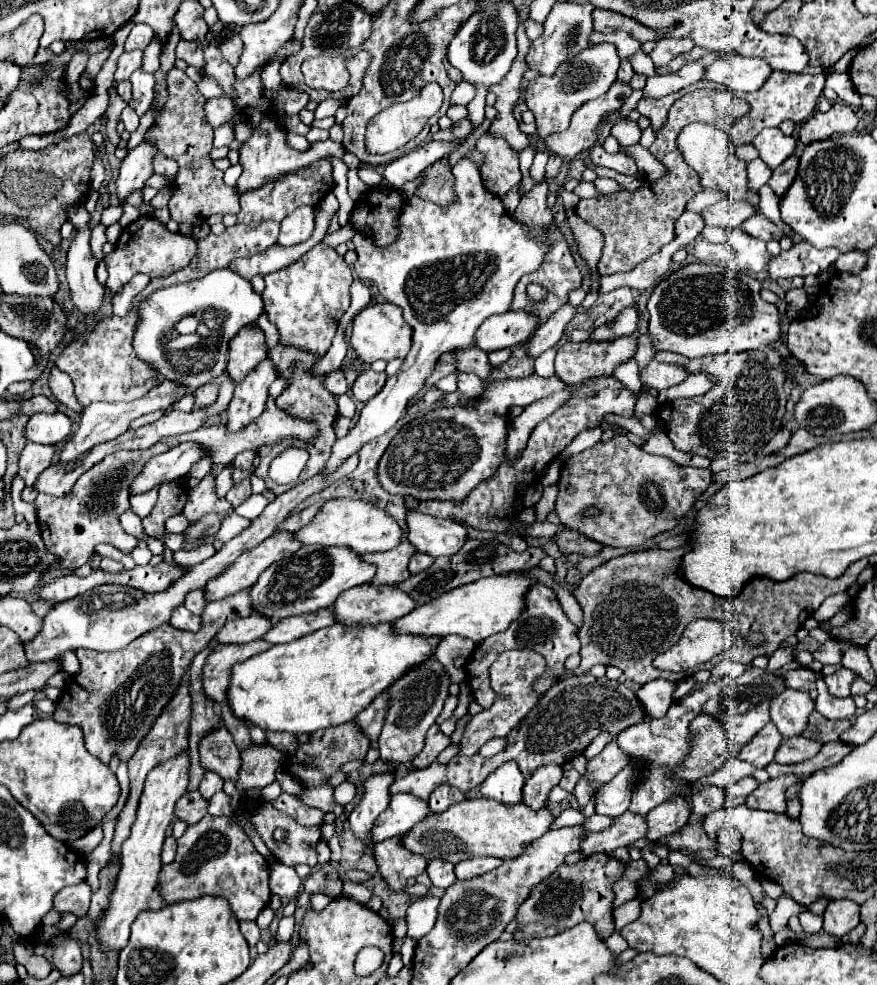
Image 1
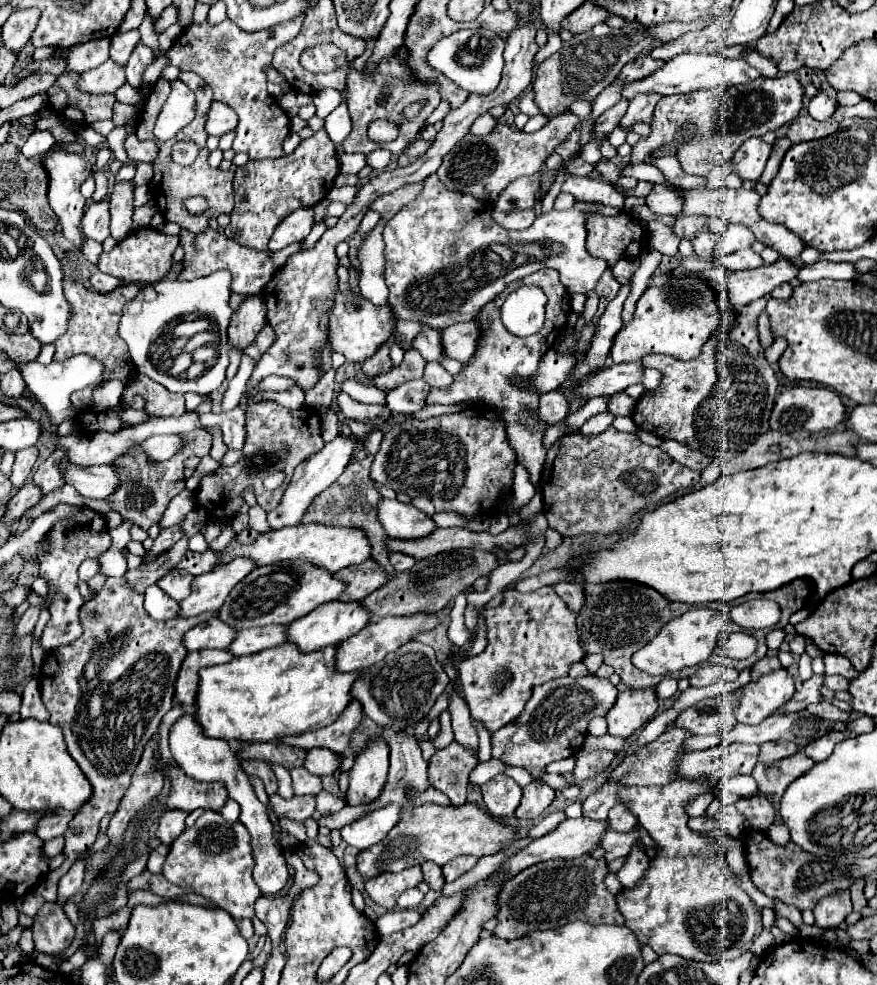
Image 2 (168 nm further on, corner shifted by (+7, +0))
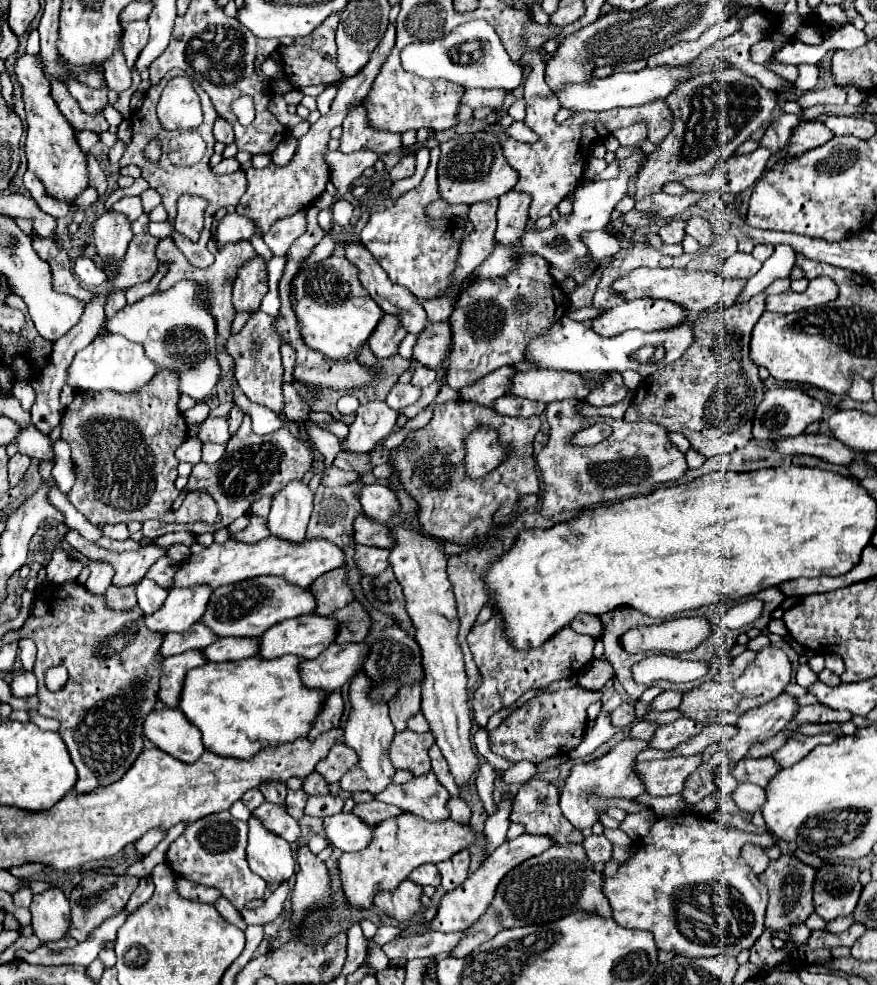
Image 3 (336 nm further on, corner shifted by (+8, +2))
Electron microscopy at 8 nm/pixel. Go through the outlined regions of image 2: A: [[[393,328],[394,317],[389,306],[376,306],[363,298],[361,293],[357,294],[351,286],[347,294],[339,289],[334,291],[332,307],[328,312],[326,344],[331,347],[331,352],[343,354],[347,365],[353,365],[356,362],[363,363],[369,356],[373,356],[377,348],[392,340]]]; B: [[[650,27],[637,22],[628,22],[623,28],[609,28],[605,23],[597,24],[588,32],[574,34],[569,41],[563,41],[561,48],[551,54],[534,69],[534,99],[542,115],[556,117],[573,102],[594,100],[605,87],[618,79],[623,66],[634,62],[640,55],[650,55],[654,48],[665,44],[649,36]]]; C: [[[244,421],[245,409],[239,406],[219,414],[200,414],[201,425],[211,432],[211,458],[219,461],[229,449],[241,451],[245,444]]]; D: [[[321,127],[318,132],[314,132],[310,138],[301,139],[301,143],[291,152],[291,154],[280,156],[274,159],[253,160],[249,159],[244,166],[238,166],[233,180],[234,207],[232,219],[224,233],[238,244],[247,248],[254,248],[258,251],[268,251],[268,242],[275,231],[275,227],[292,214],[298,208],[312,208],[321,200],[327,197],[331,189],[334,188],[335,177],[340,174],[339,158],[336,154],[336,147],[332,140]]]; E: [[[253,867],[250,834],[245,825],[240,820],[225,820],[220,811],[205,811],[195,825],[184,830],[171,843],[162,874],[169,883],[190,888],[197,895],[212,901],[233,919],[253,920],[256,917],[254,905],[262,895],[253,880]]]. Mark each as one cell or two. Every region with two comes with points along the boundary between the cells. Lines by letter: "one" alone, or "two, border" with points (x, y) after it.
A: one
B: one
C: two, border (206, 426), (215, 424), (222, 433), (222, 441), (229, 448)
D: one
E: one

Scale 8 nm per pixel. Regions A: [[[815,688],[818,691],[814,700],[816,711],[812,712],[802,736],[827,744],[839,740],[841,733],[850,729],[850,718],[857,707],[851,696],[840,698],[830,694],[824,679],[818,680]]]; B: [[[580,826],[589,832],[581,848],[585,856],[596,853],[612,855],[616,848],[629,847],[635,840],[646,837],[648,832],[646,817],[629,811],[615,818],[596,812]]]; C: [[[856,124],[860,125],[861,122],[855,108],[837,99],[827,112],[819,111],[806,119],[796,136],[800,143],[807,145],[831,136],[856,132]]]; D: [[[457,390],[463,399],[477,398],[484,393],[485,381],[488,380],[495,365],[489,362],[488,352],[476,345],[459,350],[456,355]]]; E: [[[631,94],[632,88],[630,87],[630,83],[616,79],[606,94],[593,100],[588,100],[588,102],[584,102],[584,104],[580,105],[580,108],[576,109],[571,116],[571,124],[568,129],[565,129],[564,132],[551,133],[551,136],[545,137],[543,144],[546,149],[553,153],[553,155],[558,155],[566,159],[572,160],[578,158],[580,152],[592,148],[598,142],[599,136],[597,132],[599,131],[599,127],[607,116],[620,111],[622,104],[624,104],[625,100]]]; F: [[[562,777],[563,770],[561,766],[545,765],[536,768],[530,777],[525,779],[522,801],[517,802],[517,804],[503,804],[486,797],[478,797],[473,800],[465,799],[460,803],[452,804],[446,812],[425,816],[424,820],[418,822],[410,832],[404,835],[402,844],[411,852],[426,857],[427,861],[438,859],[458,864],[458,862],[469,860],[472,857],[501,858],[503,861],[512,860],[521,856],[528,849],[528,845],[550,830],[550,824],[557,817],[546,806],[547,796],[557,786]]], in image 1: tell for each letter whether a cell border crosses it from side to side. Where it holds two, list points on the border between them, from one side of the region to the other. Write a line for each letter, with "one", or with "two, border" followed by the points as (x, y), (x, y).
A: two, border (816, 711), (830, 719), (849, 719)
B: two, border (615, 818), (603, 830), (589, 832)
C: one
D: two, border (458, 372), (472, 372), (484, 381)
E: one
F: two, border (522, 800), (533, 809), (545, 805)

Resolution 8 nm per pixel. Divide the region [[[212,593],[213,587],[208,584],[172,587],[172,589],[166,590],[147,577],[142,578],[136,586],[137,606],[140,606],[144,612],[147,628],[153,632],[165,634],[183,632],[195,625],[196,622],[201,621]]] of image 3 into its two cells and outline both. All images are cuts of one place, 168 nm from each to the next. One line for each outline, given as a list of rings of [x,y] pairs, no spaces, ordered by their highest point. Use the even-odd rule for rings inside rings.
[[[142,578],[136,586],[137,606],[140,606],[144,615],[153,614],[164,604],[168,591],[158,586],[156,582],[150,581],[149,578]]]
[[[208,584],[172,587],[161,608],[145,615],[147,628],[165,634],[188,630],[203,618],[212,593],[213,587]]]

